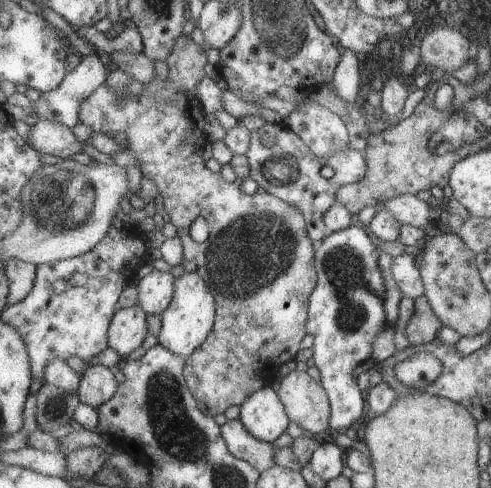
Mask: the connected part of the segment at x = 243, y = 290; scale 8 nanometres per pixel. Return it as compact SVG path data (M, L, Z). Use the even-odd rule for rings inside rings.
M180 34L177 37L177 40L175 40L175 44L171 49L171 52L169 52L169 56L165 58L164 63L165 66L167 66L167 78L165 78L165 82L157 82L153 77L151 82L142 84L143 89L141 90L141 94L125 94L125 98L123 98L123 96L117 96L117 94L105 84L105 81L103 81L103 84L99 84L85 100L79 102L77 118L79 118L79 123L85 124L85 126L91 128L93 132L102 132L103 134L106 134L107 132L123 132L123 134L126 134L126 150L135 157L137 162L139 162L137 166L139 166L138 169L142 176L145 176L145 178L148 178L155 184L157 189L156 192L161 194L162 204L164 206L163 210L168 213L170 222L175 227L176 236L181 241L183 253L181 266L187 272L195 272L195 274L198 274L203 279L203 282L207 285L207 290L211 292L211 296L214 298L215 320L213 321L211 332L207 334L207 338L205 338L189 356L183 358L183 378L189 392L191 392L191 396L195 399L197 408L208 417L213 417L223 413L229 406L239 406L248 396L251 396L253 392L263 388L263 380L265 380L267 370L277 368L277 366L273 365L282 365L285 362L289 362L293 359L292 356L295 352L299 350L299 342L301 342L301 339L306 334L308 298L316 284L316 272L313 264L314 251L311 247L312 242L309 240L305 230L303 216L295 206L287 204L263 190L257 190L254 194L248 195L239 189L238 181L227 182L221 178L221 174L211 172L211 170L205 167L205 161L201 158L202 149L208 142L205 131L203 130L205 112L199 102L199 98L197 98L197 84L199 84L199 80L204 76L203 66L206 64L205 54L203 53L203 50L201 50L201 45L193 42L189 35L183 36L183 34ZM197 216L201 216L201 218L205 220L206 226L209 227L209 236L201 243L193 241L189 236L189 224L191 224Z

